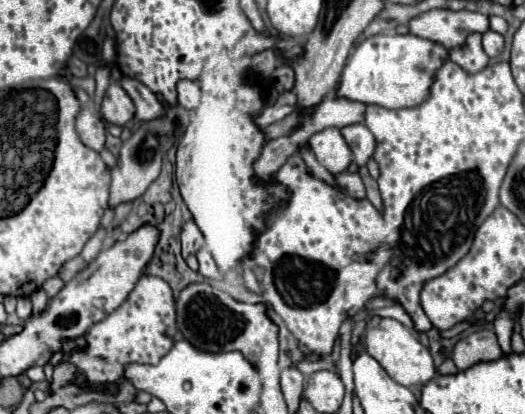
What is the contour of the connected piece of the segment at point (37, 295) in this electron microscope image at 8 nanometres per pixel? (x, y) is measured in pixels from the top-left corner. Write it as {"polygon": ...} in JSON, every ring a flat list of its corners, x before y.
{"polygon":[[40,288,40,290,36,290,32,296,30,296,30,300,32,300,32,312,34,314,38,314,38,312,42,312,44,308,46,308,46,304,48,304,48,294,44,292,44,288]]}

